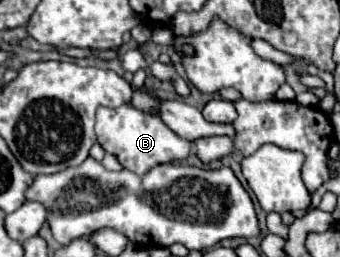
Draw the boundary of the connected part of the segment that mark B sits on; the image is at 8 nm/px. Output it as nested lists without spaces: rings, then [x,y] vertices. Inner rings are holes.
[[[120,105],[116,109],[100,107],[96,115],[96,137],[106,153],[114,155],[124,169],[138,175],[144,175],[150,167],[160,163],[186,159],[190,153],[190,141],[176,137],[176,133],[172,133],[158,117],[148,117],[146,113],[132,109],[132,105]]]

